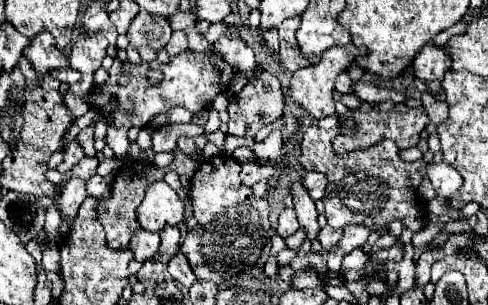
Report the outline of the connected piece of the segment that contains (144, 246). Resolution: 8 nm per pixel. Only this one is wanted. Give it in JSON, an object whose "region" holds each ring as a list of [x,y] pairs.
{"region":[[[140,230],[140,232],[134,234],[134,238],[130,240],[130,246],[128,246],[128,248],[134,252],[134,258],[136,258],[138,262],[144,262],[144,260],[150,260],[150,258],[156,256],[158,246],[160,246],[160,236],[158,236],[158,234]]]}

